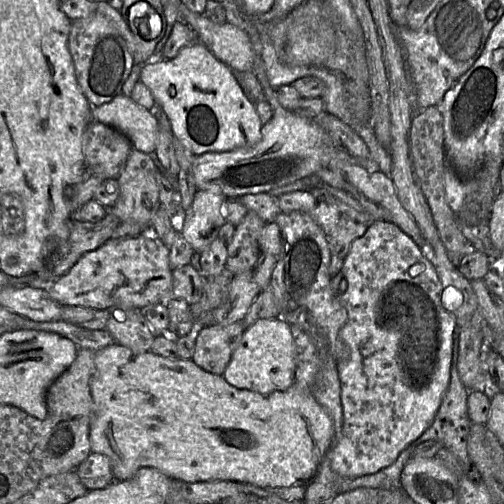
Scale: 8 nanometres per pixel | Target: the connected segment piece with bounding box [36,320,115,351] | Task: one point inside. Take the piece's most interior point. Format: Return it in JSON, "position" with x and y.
{"position":[84,338]}

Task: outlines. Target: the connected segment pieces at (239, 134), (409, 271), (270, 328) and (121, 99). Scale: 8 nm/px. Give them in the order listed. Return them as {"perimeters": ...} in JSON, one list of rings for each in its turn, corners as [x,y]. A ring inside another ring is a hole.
{"perimeters":[[[[192,43],[182,48],[172,59],[143,64],[139,80],[151,91],[156,103],[167,115],[174,137],[194,155],[231,151],[253,146],[261,140],[263,123],[256,105],[247,98],[232,69],[216,58],[203,44]]],[[[376,219],[370,223],[365,234],[354,240],[350,245],[348,254],[344,259],[342,272],[347,278],[348,287],[341,295],[341,302],[347,310],[348,318],[340,331],[340,338],[349,352],[349,357],[339,362],[344,422],[340,439],[332,445],[329,463],[333,472],[338,476],[342,478],[357,478],[363,475],[375,474],[391,466],[400,453],[433,424],[451,380],[453,345],[457,322],[454,314],[443,305],[442,293],[444,288],[434,265],[424,255],[421,247],[393,222]]],[[[281,317],[265,318],[246,328],[222,376],[231,385],[270,394],[285,391],[295,382],[296,346],[288,323]]],[[[119,94],[93,108],[95,121],[116,128],[126,135],[133,148],[151,154],[156,150],[159,123],[154,113]]]]}

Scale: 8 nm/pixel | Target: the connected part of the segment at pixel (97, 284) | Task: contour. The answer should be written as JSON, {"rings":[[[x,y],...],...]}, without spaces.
{"rings":[[[151,232],[131,238],[109,239],[96,250],[84,254],[66,274],[49,285],[48,292],[54,301],[64,306],[96,309],[126,306],[145,310],[158,302],[166,303],[165,297],[172,292],[173,270],[169,256],[170,248]]]}

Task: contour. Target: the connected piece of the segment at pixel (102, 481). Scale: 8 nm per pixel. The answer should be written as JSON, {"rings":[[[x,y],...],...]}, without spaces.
{"rings":[[[91,451],[76,471],[88,491],[105,488],[115,481],[110,459],[100,453]]]}

